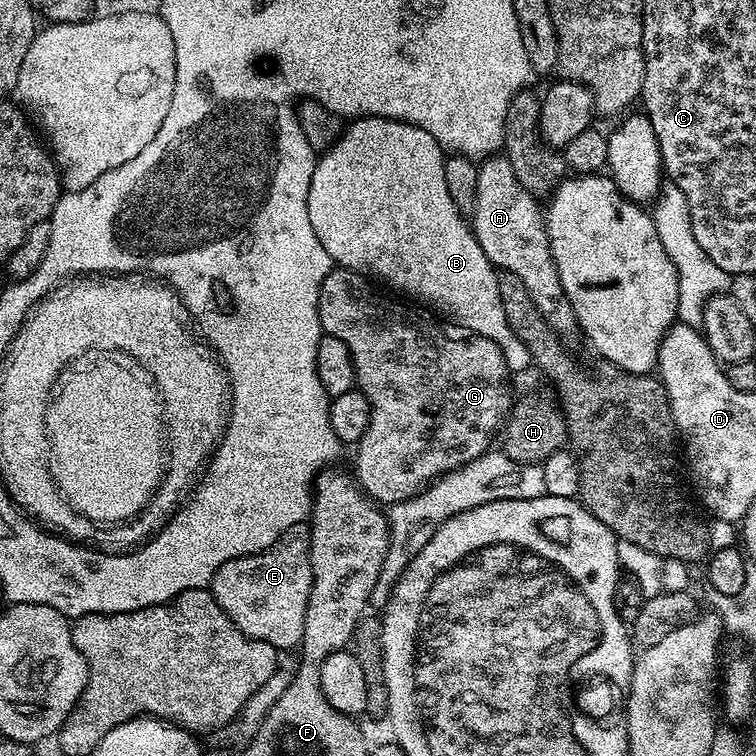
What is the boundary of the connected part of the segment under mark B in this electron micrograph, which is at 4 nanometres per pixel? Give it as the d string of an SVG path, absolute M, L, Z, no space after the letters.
M361 116L353 119L345 127L344 133L333 142L331 148L316 161L314 178L310 178L310 194L308 195L310 226L314 226L314 234L318 238L318 242L322 242L326 254L330 254L333 265L349 268L352 272L358 272L373 281L385 280L390 287L397 288L398 291L405 292L406 295L413 296L416 300L421 300L425 304L425 306L423 305L425 309L433 308L433 310L428 310L435 313L437 317L455 324L457 328L464 328L467 332L478 334L482 338L490 338L490 342L494 342L504 351L509 369L516 370L516 368L523 366L524 360L526 364L529 359L528 351L526 346L522 346L518 334L514 334L514 330L510 330L510 322L506 322L506 310L502 310L502 294L498 294L496 265L490 262L490 258L486 258L482 246L478 246L478 238L472 233L471 223L466 219L465 213L464 216L460 213L463 212L461 205L454 202L454 198L450 196L450 190L446 188L445 159L445 149L440 147L440 143L433 136L426 134L426 130L422 130L418 126L408 124L404 120L391 120L377 116Z

